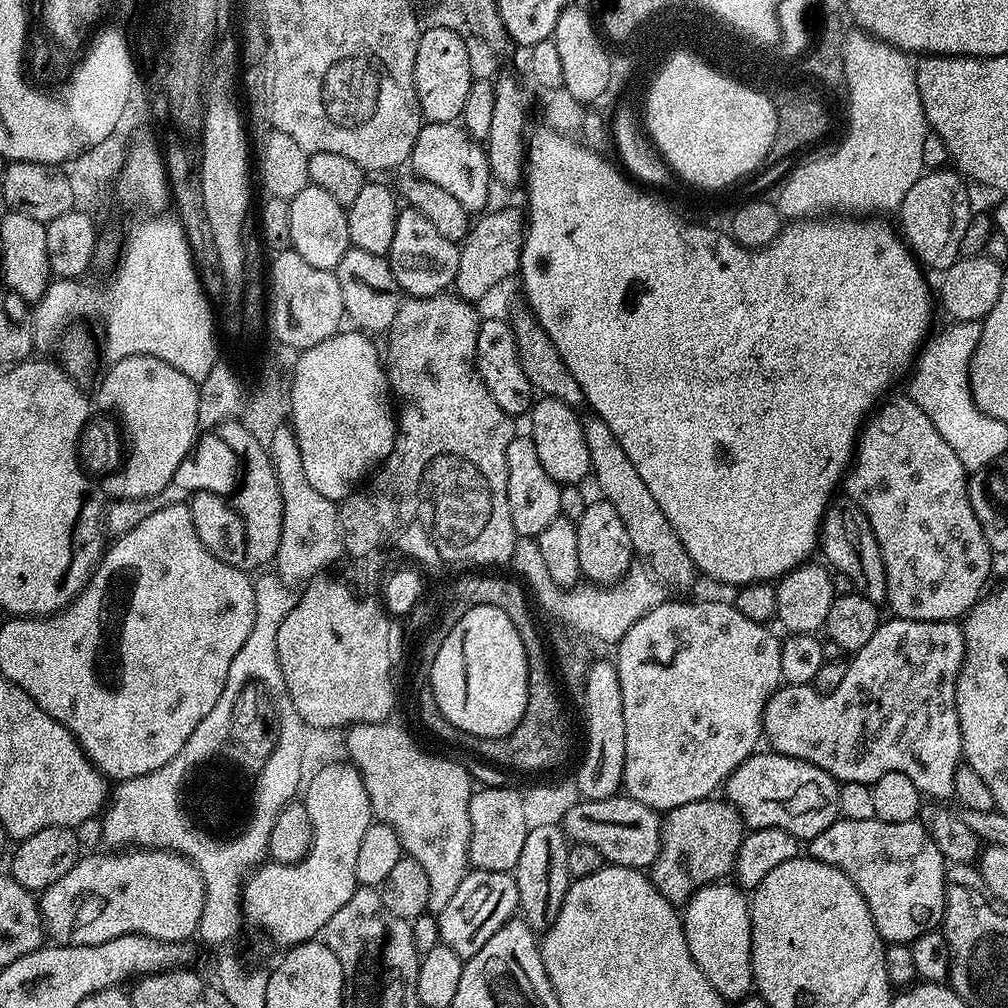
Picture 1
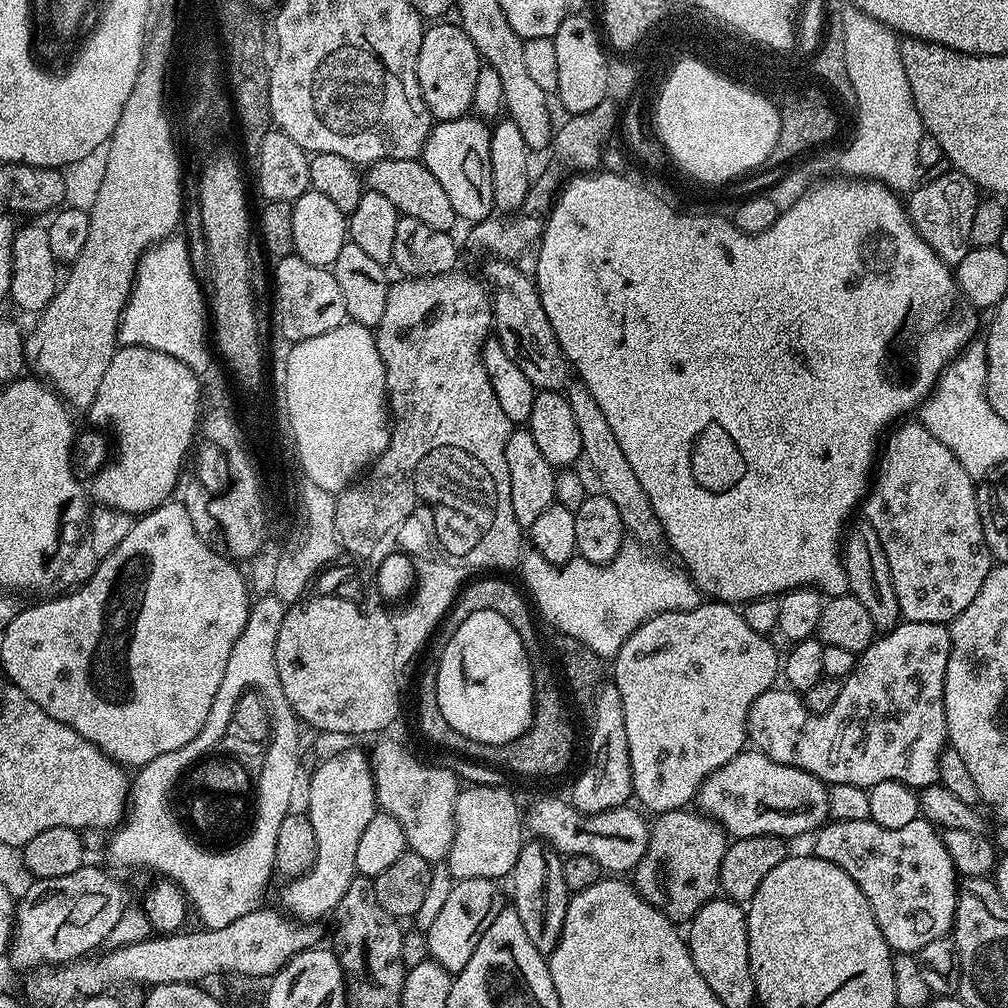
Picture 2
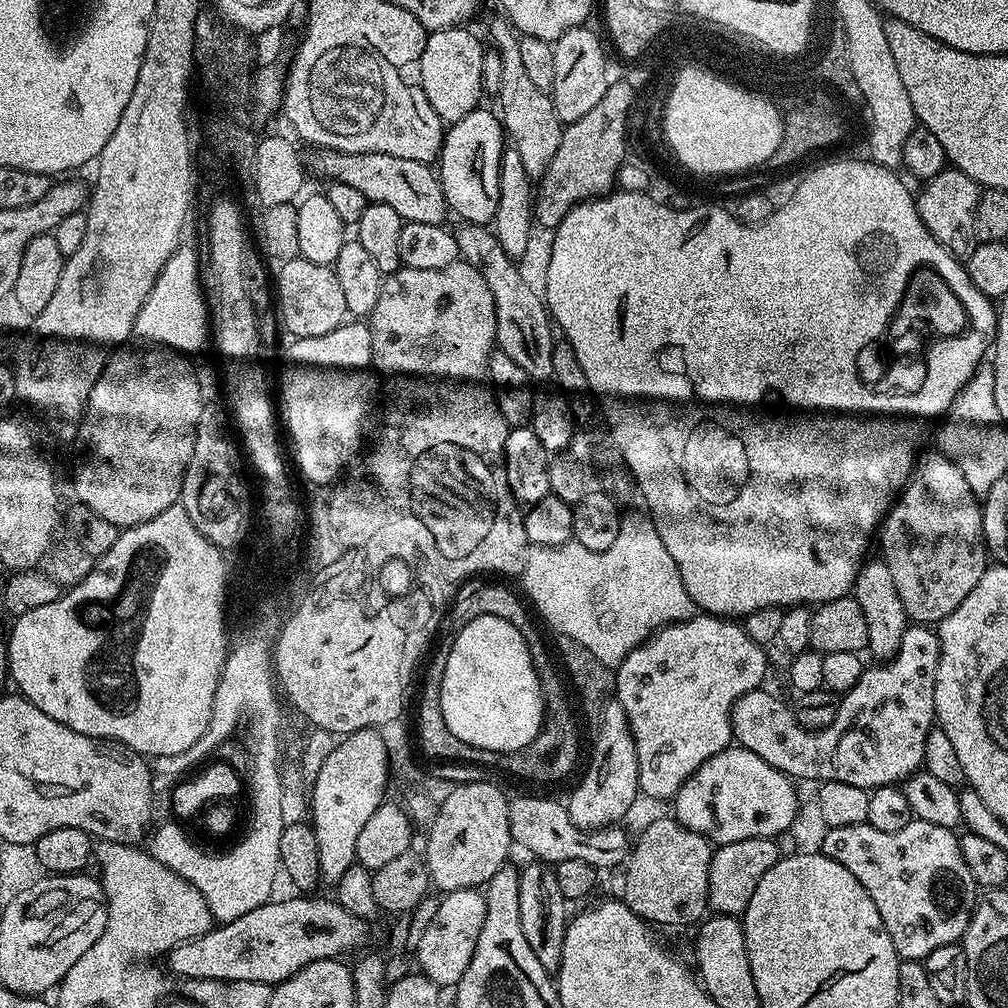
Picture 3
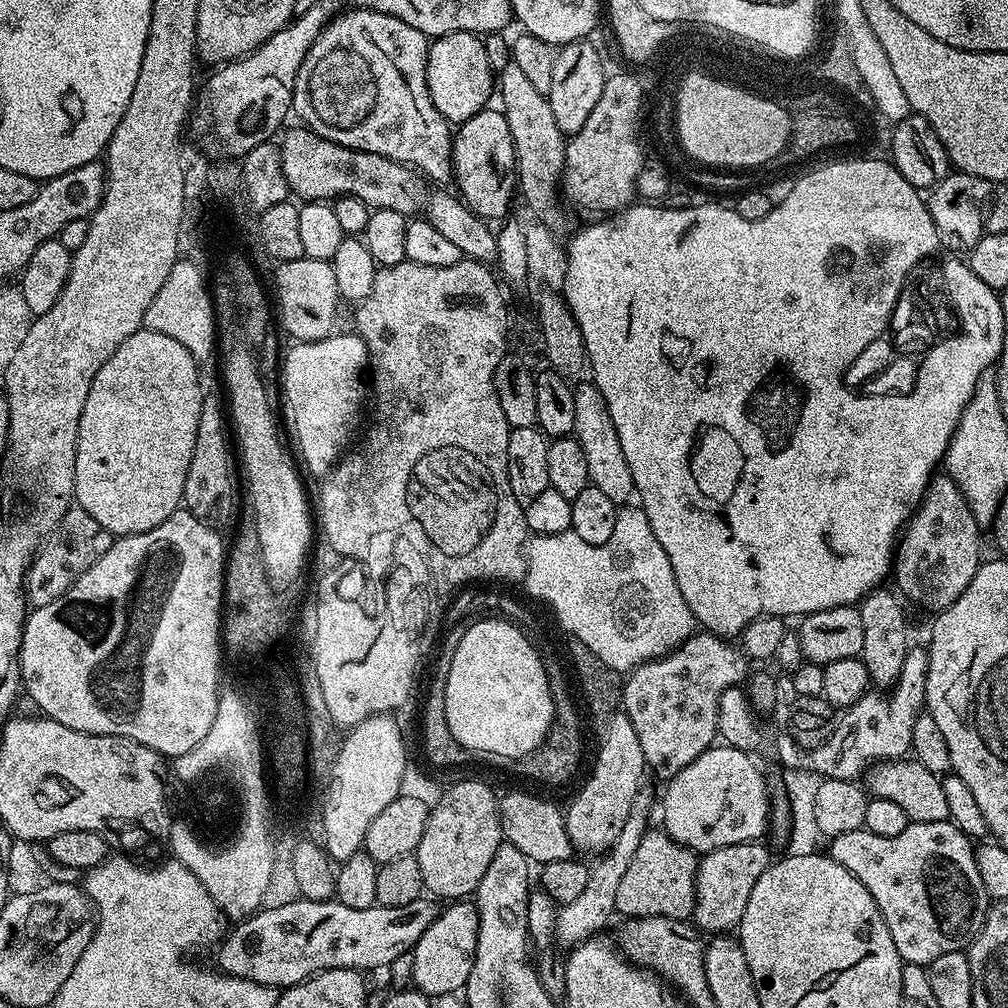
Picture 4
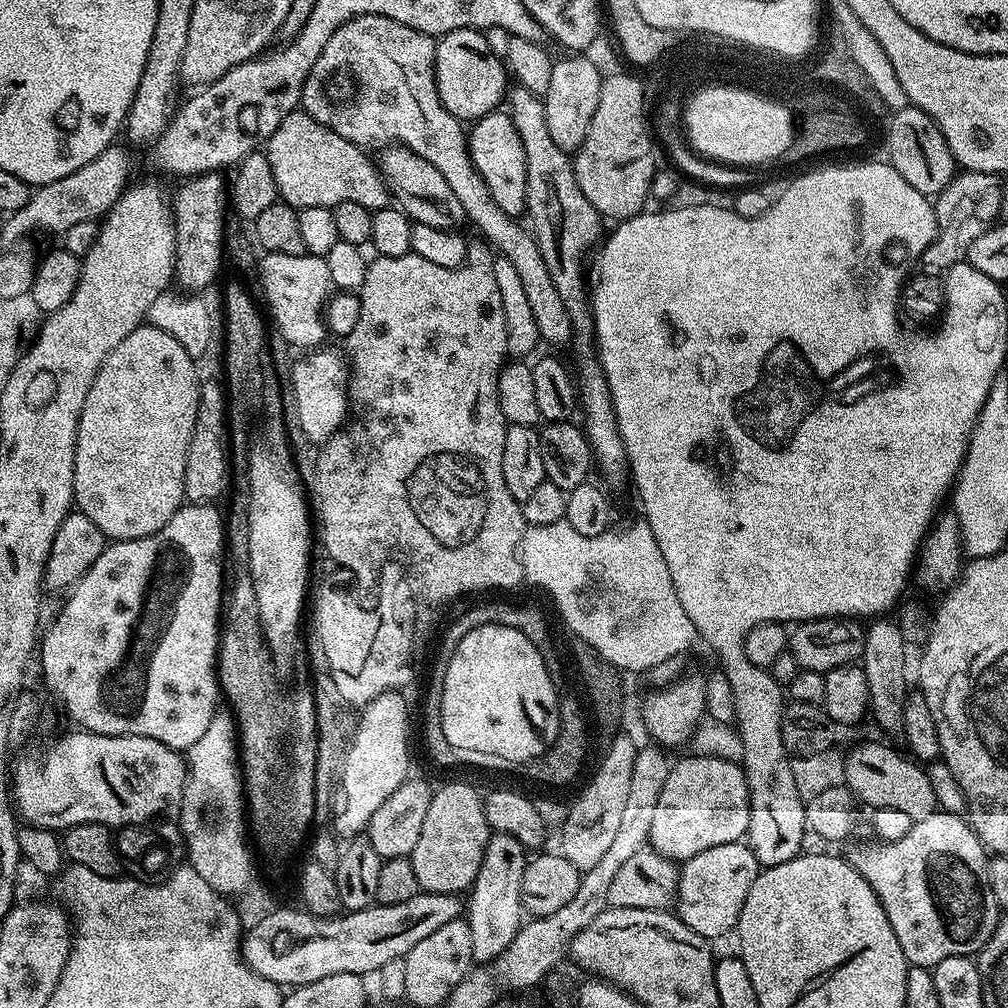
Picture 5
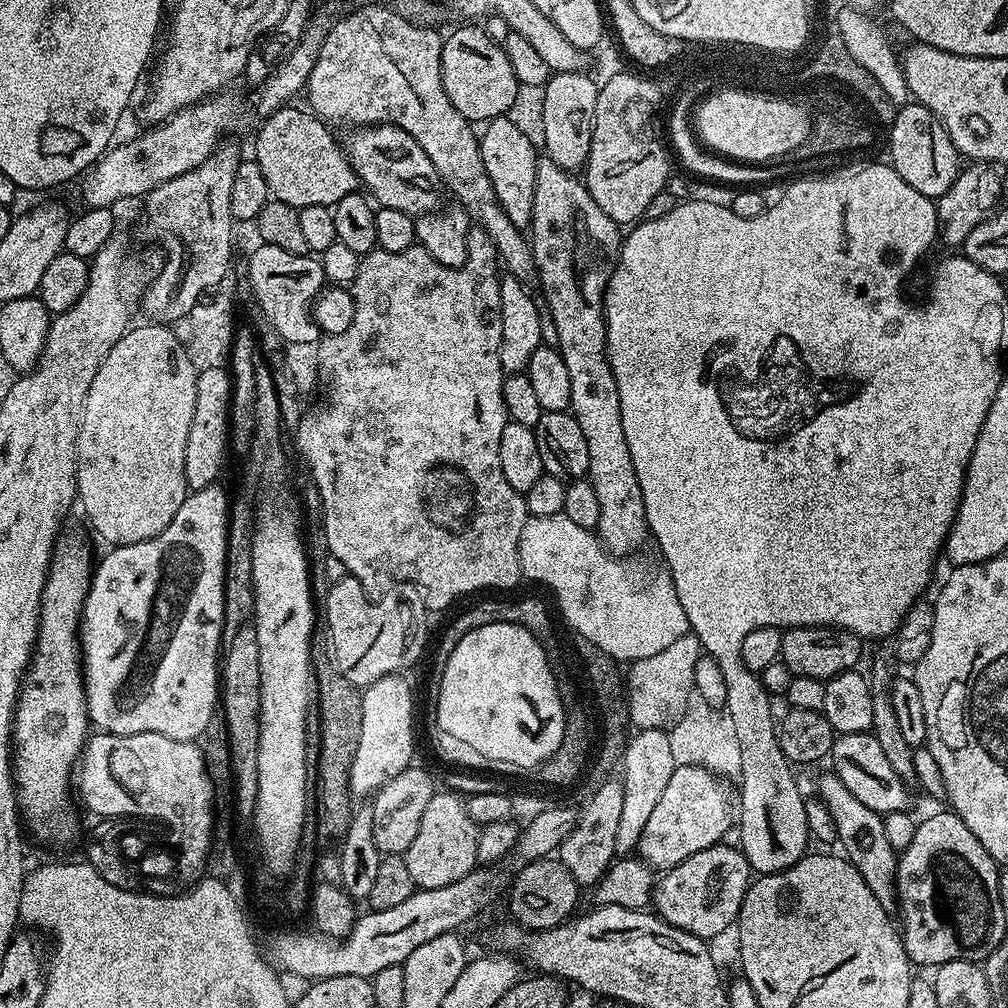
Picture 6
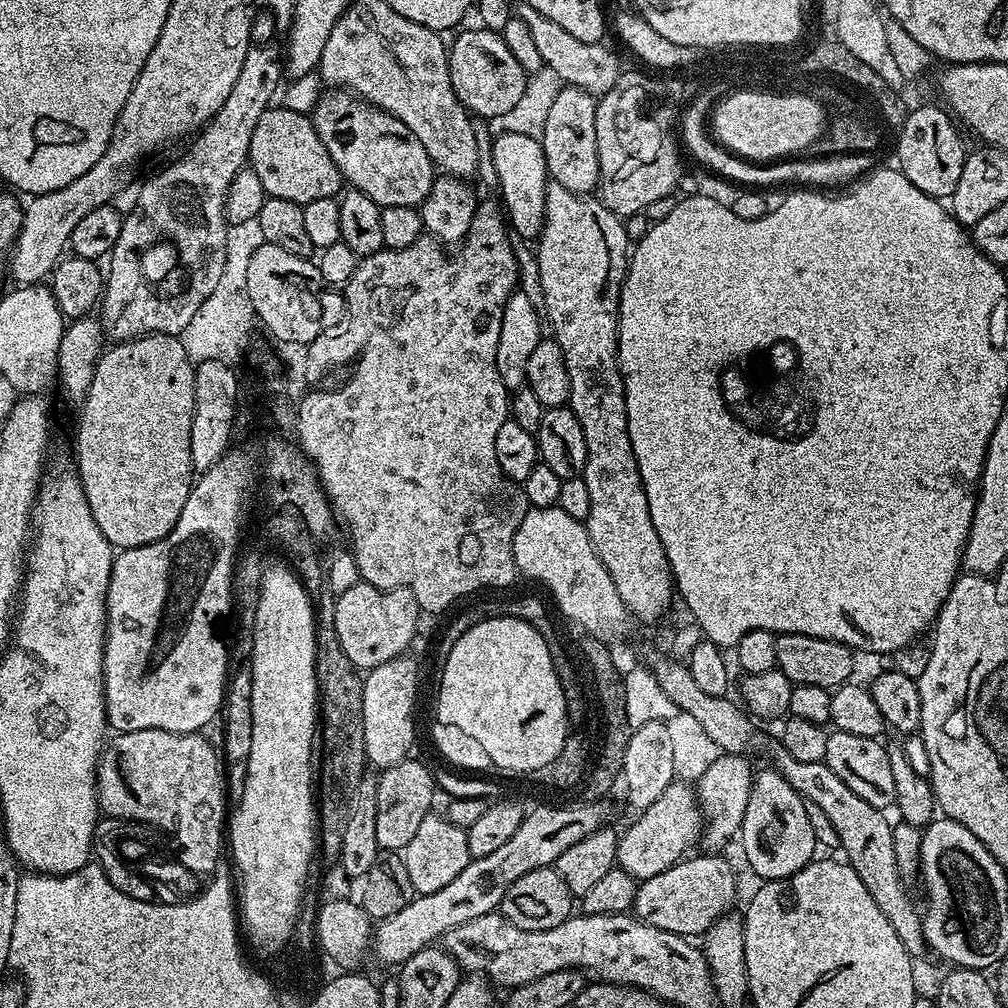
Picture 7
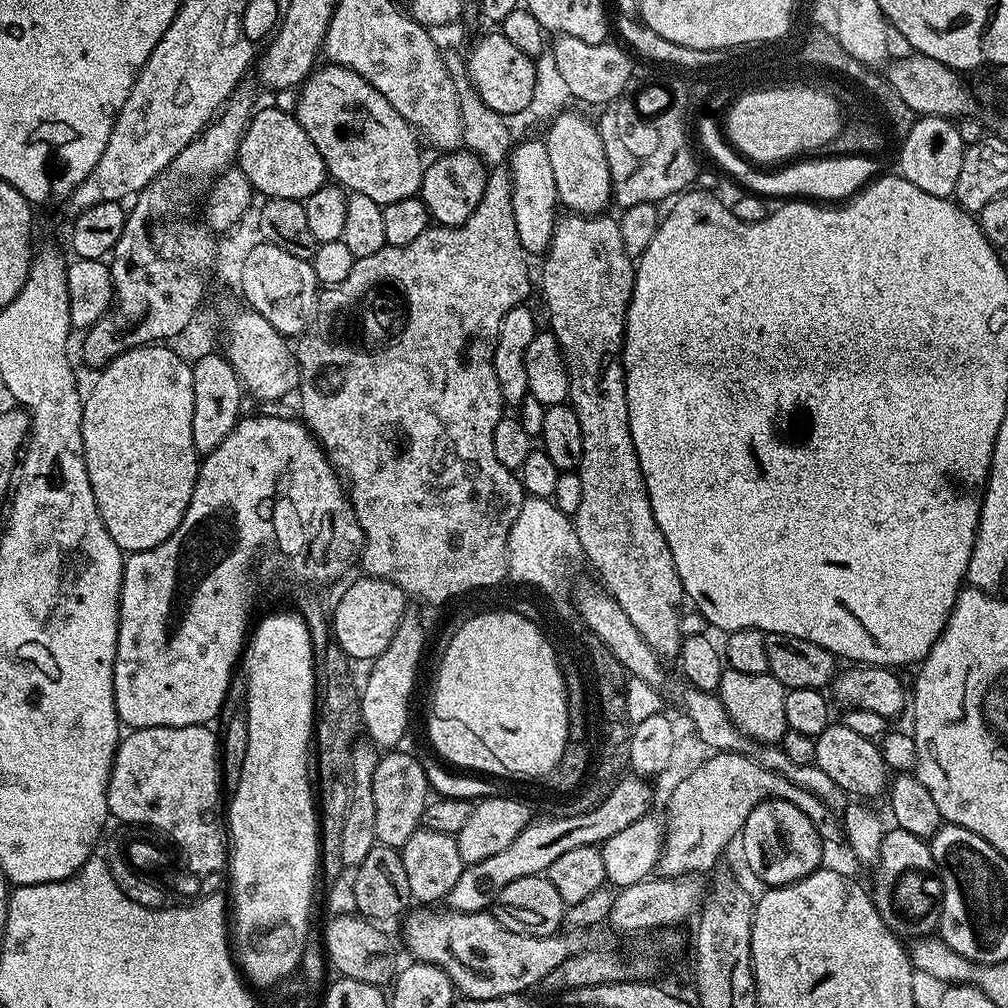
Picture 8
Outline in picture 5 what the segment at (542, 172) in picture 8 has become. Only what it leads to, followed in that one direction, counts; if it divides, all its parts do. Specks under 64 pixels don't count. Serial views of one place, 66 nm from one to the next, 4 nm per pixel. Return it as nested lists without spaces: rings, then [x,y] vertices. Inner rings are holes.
[[[497,110],[486,114],[471,125],[468,137],[468,157],[478,174],[484,179],[490,198],[500,209],[513,218],[525,215],[528,195],[526,194],[526,154],[522,150],[522,138],[507,111]]]

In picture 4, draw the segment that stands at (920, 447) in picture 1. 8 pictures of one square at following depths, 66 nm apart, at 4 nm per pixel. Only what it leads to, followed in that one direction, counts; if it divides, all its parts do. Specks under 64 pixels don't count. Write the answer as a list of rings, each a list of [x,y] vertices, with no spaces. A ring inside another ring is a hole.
[[[937,474],[928,483],[928,489],[920,500],[920,505],[904,525],[897,541],[894,553],[894,580],[896,576],[895,591],[909,605],[917,604],[925,608],[931,614],[939,614],[948,608],[970,586],[970,578],[980,568],[982,555],[980,556],[980,532],[982,526],[977,523],[962,490],[953,482],[947,474]]]

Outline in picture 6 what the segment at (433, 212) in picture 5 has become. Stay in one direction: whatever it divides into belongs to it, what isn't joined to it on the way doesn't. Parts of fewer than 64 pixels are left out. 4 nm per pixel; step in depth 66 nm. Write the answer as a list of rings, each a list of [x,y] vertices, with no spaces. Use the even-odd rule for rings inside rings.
[[[393,124],[362,126],[351,134],[345,152],[359,183],[367,190],[371,199],[381,208],[402,210],[410,217],[425,216],[441,207],[440,195],[445,195],[444,183],[440,180],[434,162],[426,158],[426,150]]]

